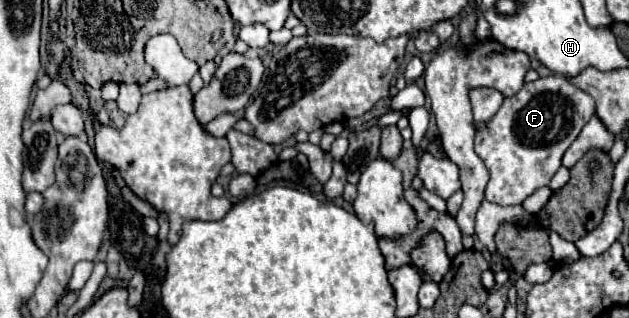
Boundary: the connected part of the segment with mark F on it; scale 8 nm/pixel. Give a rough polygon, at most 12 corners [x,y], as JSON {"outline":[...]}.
{"outline":[[563,76],[527,82],[477,128],[485,198],[547,186],[595,100]]}

